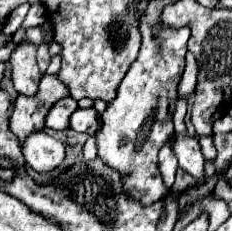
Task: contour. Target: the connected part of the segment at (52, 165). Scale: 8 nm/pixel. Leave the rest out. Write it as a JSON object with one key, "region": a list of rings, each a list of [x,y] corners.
{"region":[[[35,132],[23,144],[23,154],[25,154],[27,164],[35,172],[45,174],[45,172],[51,172],[63,164],[65,146],[61,140],[49,136],[45,132]]]}

